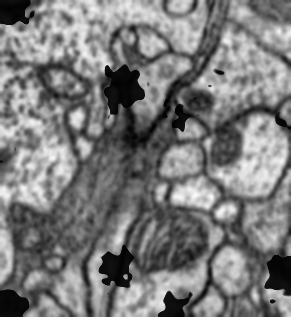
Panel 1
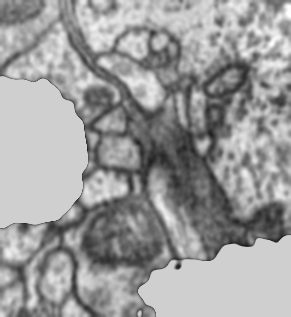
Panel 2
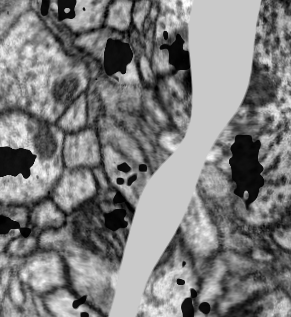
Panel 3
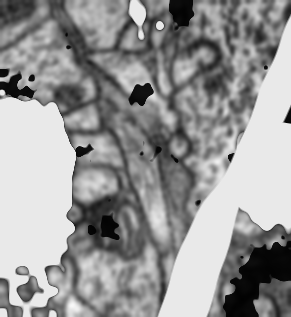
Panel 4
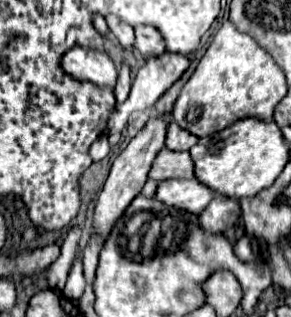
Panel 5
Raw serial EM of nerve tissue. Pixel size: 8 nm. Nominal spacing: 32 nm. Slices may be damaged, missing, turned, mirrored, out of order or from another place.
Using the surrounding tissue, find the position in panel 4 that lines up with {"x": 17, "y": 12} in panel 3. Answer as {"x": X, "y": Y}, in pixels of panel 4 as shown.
{"x": 37, "y": 18}

